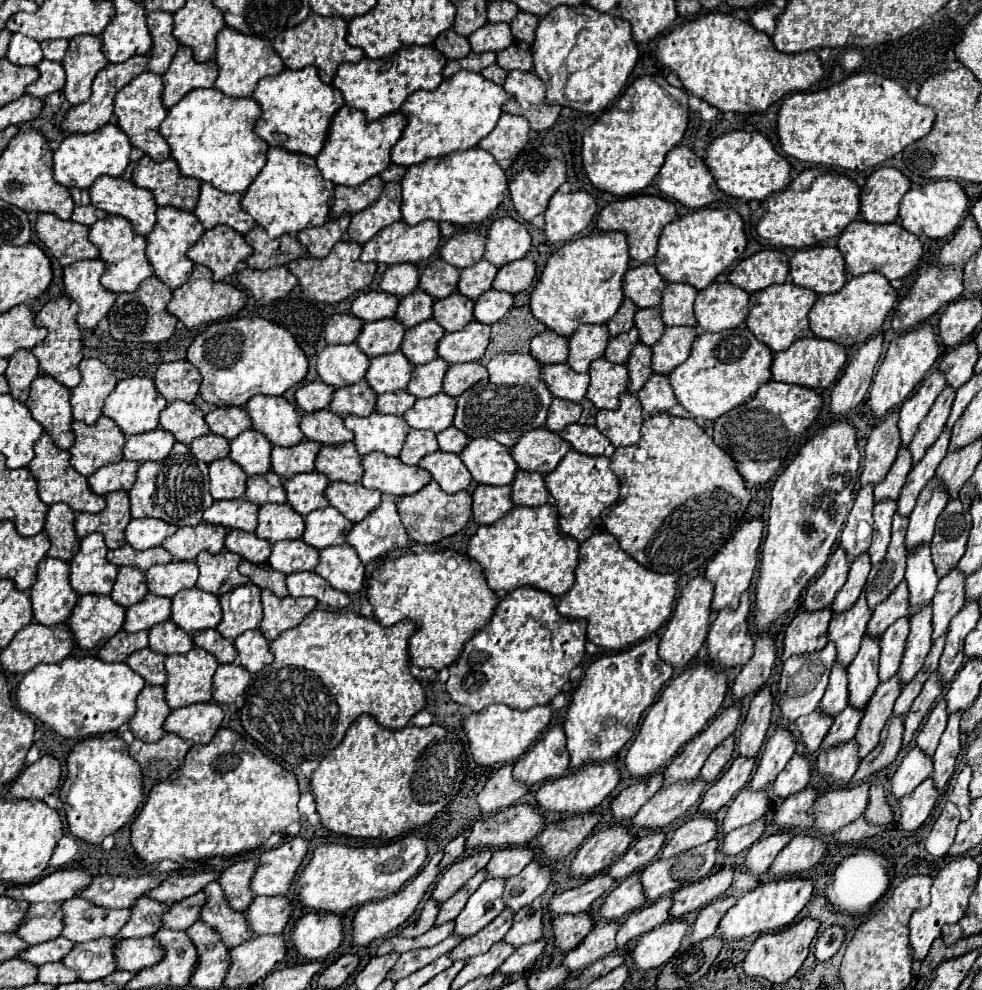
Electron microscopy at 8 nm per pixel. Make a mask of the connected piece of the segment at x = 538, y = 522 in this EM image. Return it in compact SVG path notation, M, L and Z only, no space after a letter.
M543 504L539 508L529 508L529 506L513 506L497 524L489 526L479 526L477 532L471 536L469 546L467 546L467 556L471 556L475 562L481 564L483 574L487 576L487 584L493 592L505 590L511 592L521 586L531 586L543 592L549 592L551 596L563 596L575 582L575 566L577 566L577 554L579 554L579 544L557 532L557 508L551 504Z

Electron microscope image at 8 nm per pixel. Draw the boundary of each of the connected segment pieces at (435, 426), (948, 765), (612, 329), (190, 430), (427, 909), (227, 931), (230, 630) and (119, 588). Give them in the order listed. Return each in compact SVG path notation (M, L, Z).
M439 392L435 396L417 400L409 408L409 412L403 414L403 418L413 430L431 430L437 434L451 426L455 408L457 400L453 396L447 396L445 392Z
M951 714L947 728L941 736L941 742L937 746L937 752L933 756L933 764L935 770L931 774L931 778L935 780L937 790L943 790L943 786L947 784L947 780L951 778L951 774L955 772L955 762L961 750L961 742L959 742L959 718L961 714Z
M625 298L623 304L619 306L617 314L607 322L609 334L611 334L611 336L617 336L617 334L621 334L621 332L631 330L631 328L633 328L633 316L635 316L635 310L637 310L637 306L635 306L629 298Z
M173 402L159 416L159 426L175 436L177 442L191 444L195 438L209 434L201 408L189 402Z
M427 900L421 914L417 916L417 920L405 928L401 928L399 936L407 936L407 938L417 938L421 934L425 934L429 928L435 926L435 920L437 920L437 914L439 914L439 902L435 900Z
M217 882L207 884L205 894L207 894L207 904L201 910L201 922L221 932L221 938L229 948L239 946L241 942L247 942L249 938L253 938L253 930L247 924L245 912L235 912L229 906Z
M247 582L243 586L227 592L225 596L221 596L219 602L221 602L223 618L215 630L223 638L235 640L239 634L247 632L249 628L257 628L261 624L261 616L263 616L259 594L261 594L261 588Z
M131 566L119 568L117 580L115 580L115 586L111 592L111 600L129 608L129 606L137 604L145 594L147 594L145 574L141 570L131 568Z

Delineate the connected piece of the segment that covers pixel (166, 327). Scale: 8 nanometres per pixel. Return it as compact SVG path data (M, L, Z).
M145 278L141 286L131 294L119 294L113 308L109 310L109 334L115 340L125 342L163 342L175 334L177 320L167 314L167 304L171 300L171 288L157 278Z

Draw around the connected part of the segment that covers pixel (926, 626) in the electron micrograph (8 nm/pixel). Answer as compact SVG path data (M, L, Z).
M925 606L925 610L917 610L917 614L913 614L911 618L911 632L909 632L905 656L897 672L903 684L911 682L913 676L921 670L923 660L931 648L931 632L933 632L931 614L929 614L929 606Z

